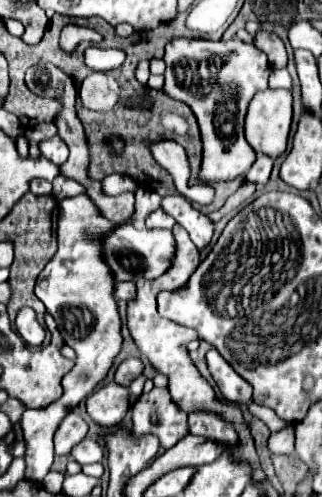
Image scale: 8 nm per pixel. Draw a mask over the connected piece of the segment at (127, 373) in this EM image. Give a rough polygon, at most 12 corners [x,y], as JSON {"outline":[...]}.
{"outline":[[130,357],[114,373],[118,383],[128,387],[142,373],[142,361]]}

